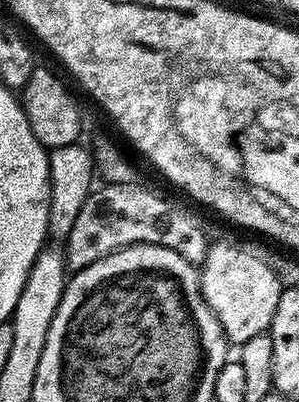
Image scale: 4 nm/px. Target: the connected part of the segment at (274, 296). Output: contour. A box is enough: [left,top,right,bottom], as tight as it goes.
[199,240,283,347]

